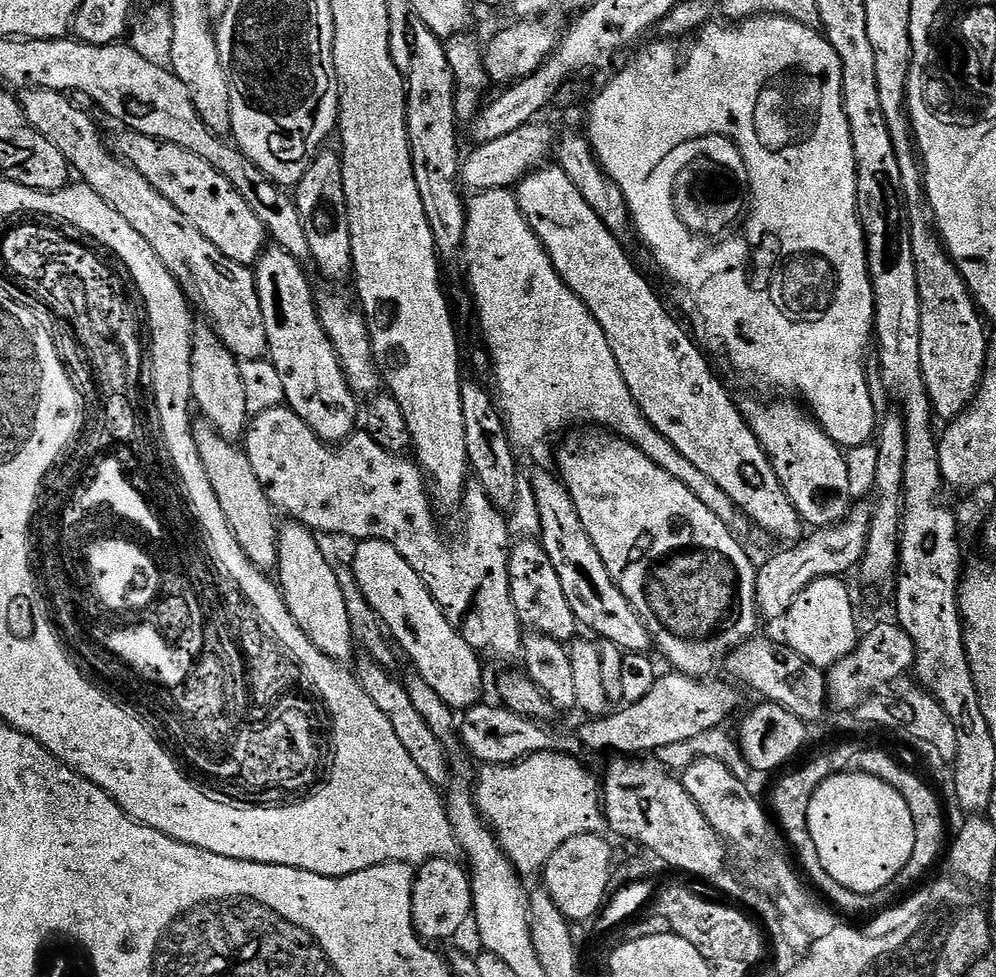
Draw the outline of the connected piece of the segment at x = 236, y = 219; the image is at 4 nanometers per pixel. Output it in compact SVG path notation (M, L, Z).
M131 130L121 131L121 136L114 140L117 153L133 168L157 188L160 193L178 210L182 210L189 222L200 231L230 262L238 262L249 266L255 265L257 258L269 243L270 237L258 214L250 210L250 202L234 190L234 186L210 162L198 158L198 154L190 154L182 146L167 144L165 140L155 140Z

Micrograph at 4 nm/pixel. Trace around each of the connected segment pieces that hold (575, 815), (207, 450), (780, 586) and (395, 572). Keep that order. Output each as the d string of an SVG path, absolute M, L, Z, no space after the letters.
M543 752L517 764L479 769L474 785L476 805L521 877L543 873L558 848L572 838L605 831L601 781L576 760L572 754Z
M203 418L193 423L192 433L198 446L198 458L202 458L202 466L206 466L206 478L210 478L210 486L214 486L218 506L222 506L222 514L226 514L226 522L230 522L230 530L234 530L238 546L246 550L246 558L250 558L250 562L254 562L261 572L271 573L280 563L281 525L276 524L278 513L272 507L262 482L258 482L247 452L239 443L222 438L222 434L218 434L218 430L214 430L214 426Z
M857 503L849 512L848 517L840 524L832 528L815 529L806 539L788 546L785 552L772 556L763 565L759 565L756 574L756 604L760 608L761 617L765 621L783 621L788 615L790 606L796 603L798 594L823 576L843 577L859 565L860 559L864 557L866 542L872 526L873 509L864 504Z
M362 540L355 545L352 568L362 594L366 594L366 602L384 623L395 647L412 659L415 675L422 677L426 686L431 686L434 694L453 710L467 710L481 703L485 699L481 657L462 638L459 628L442 614L410 562L390 542Z

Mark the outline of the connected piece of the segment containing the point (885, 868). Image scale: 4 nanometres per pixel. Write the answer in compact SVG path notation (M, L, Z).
M840 770L817 785L808 804L808 825L818 858L822 858L822 866L826 866L826 874L860 898L872 896L894 883L896 875L907 869L914 854L914 818L910 818L906 798L902 798L894 786L861 772Z

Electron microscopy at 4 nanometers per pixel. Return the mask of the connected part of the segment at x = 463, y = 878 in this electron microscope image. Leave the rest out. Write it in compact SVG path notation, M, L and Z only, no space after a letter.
M447 859L428 860L419 865L412 882L412 921L416 927L416 933L425 942L436 942L432 940L448 940L456 936L464 928L464 923L469 923L472 916L472 881L469 873L463 867L460 868L456 862Z

